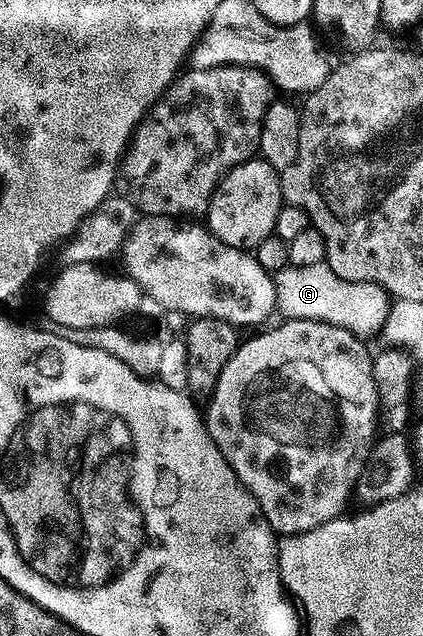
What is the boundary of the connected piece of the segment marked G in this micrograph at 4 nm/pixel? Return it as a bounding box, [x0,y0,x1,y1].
[274,262,392,337]

